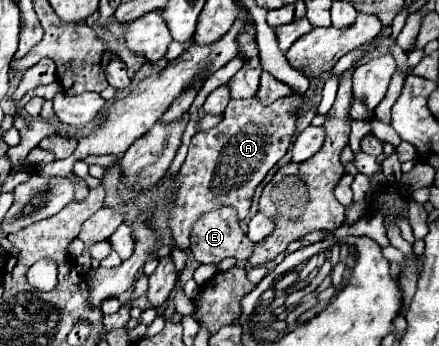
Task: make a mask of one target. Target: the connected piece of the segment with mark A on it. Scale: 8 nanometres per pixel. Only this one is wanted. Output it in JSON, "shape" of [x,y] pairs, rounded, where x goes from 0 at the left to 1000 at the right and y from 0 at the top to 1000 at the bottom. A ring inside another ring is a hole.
{"shape":[[[661,275],[629,286],[620,303],[597,303],[588,286],[524,292],[501,361],[474,379],[451,379],[428,431],[428,454],[392,529],[387,668],[405,720],[433,714],[433,650],[451,621],[487,598],[528,592],[542,604],[542,633],[560,633],[574,592],[574,564],[606,500],[651,448],[661,396],[674,373],[674,327],[688,309],[688,280]]]}

